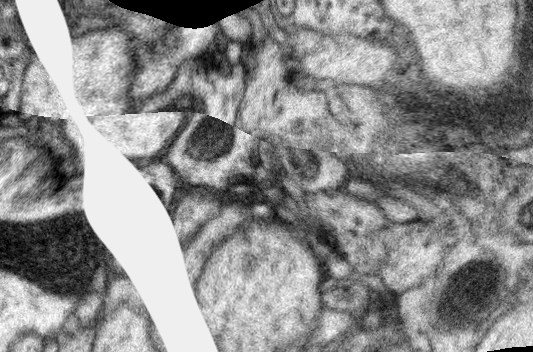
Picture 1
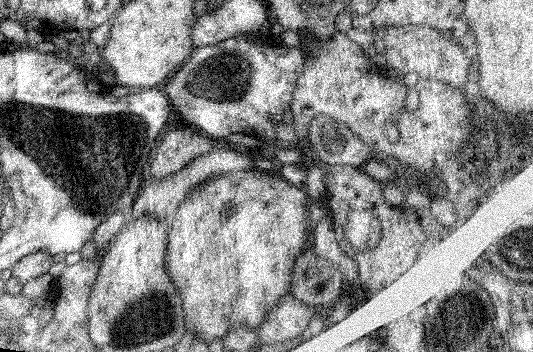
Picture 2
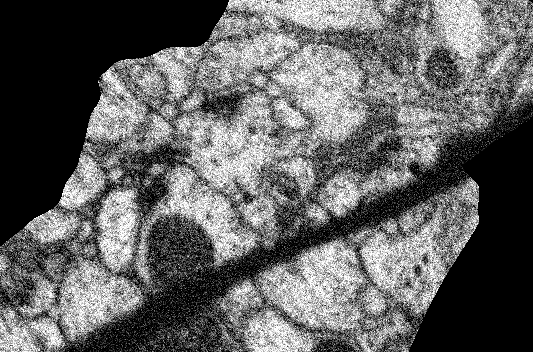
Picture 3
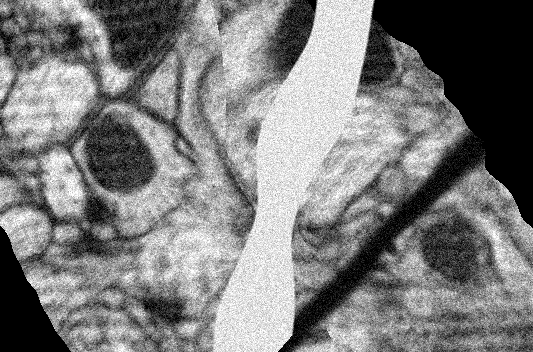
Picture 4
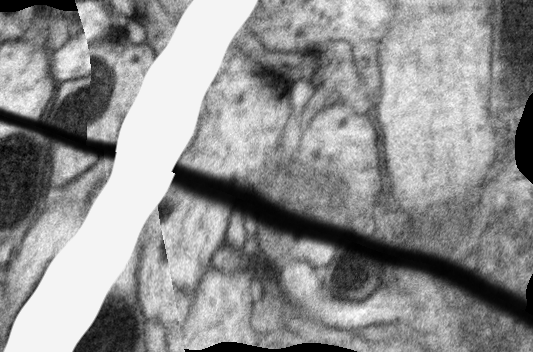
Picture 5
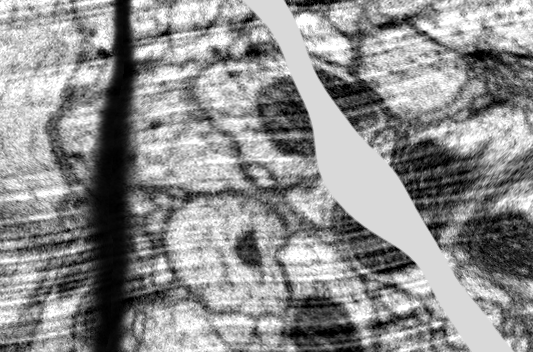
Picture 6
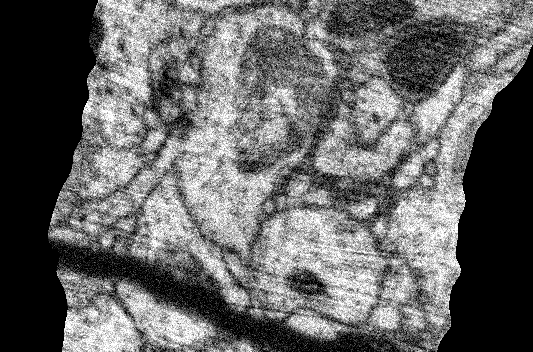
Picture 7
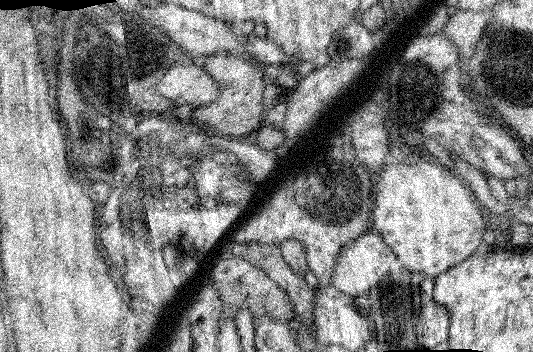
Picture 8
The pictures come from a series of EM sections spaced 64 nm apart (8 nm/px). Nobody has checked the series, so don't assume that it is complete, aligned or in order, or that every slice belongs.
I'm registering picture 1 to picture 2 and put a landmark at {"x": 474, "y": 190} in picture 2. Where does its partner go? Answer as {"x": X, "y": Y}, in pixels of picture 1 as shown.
{"x": 510, "y": 183}

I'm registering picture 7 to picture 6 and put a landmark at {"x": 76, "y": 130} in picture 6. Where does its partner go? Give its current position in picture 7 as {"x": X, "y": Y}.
{"x": 234, "y": 26}

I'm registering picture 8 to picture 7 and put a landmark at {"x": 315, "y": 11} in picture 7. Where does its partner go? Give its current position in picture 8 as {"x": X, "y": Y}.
{"x": 103, "y": 183}

